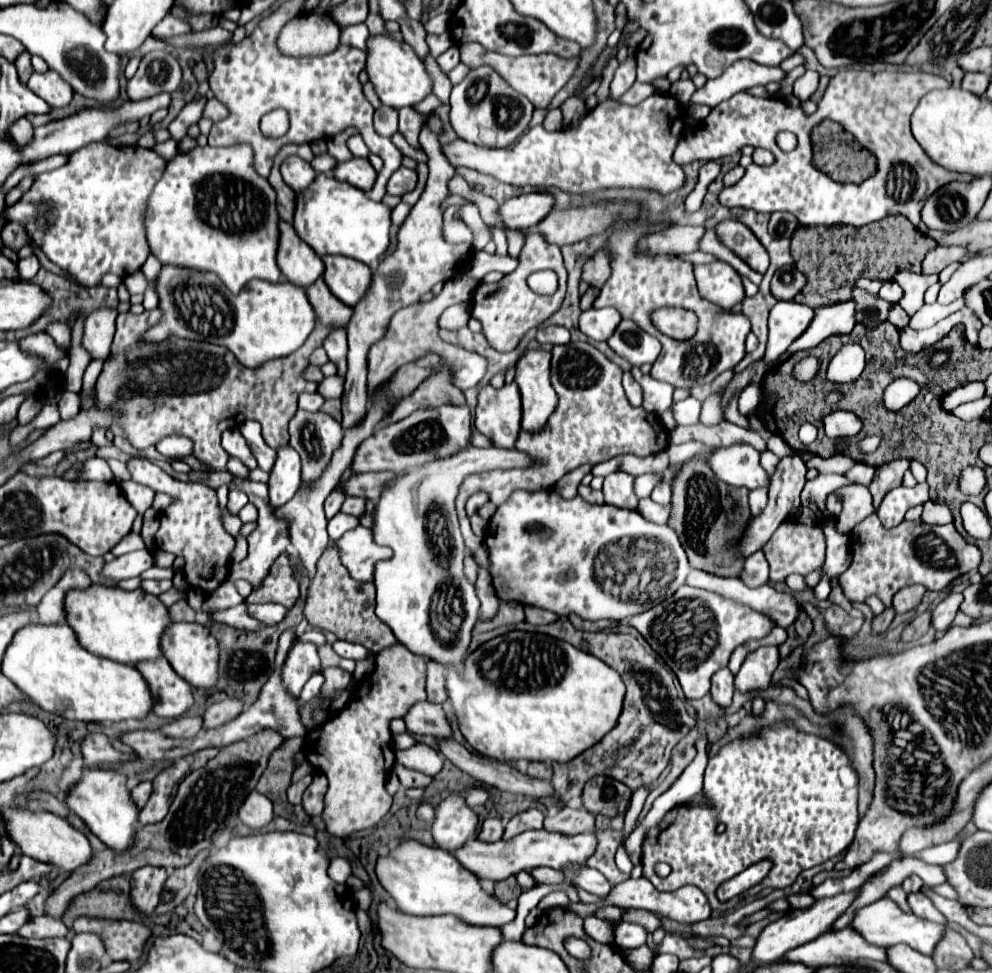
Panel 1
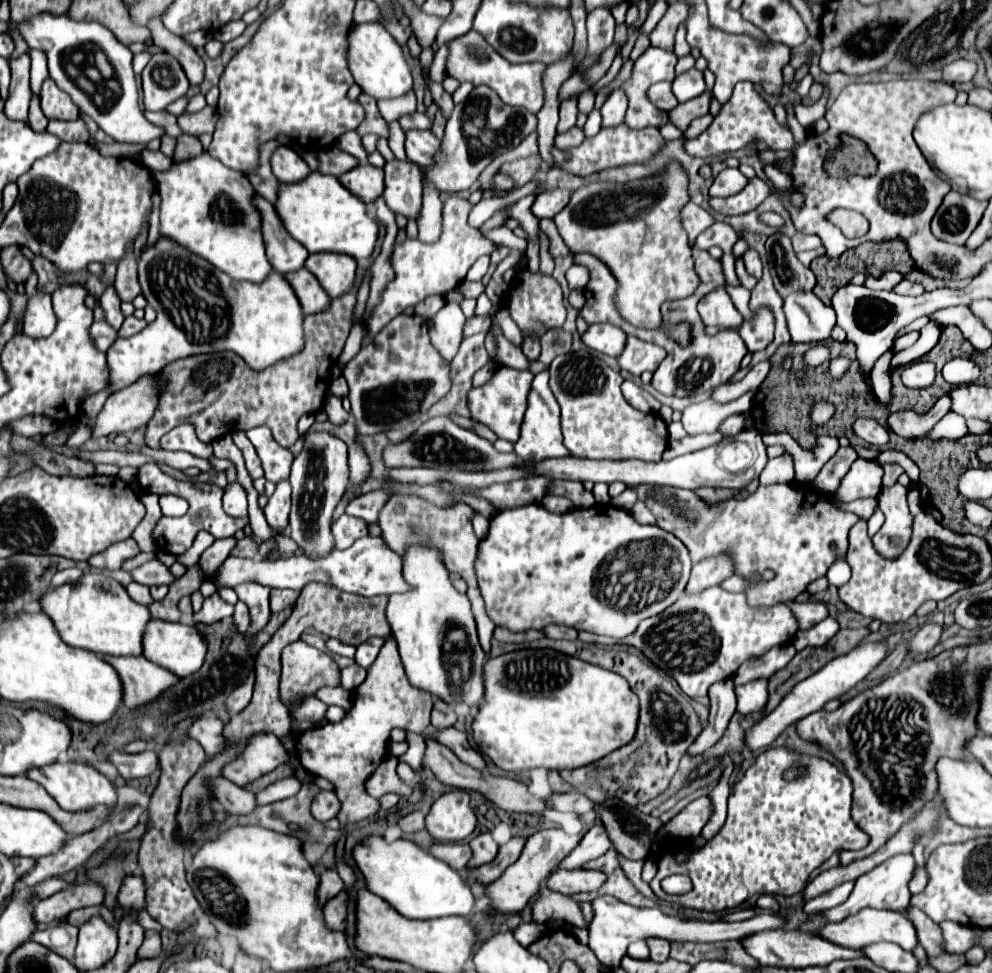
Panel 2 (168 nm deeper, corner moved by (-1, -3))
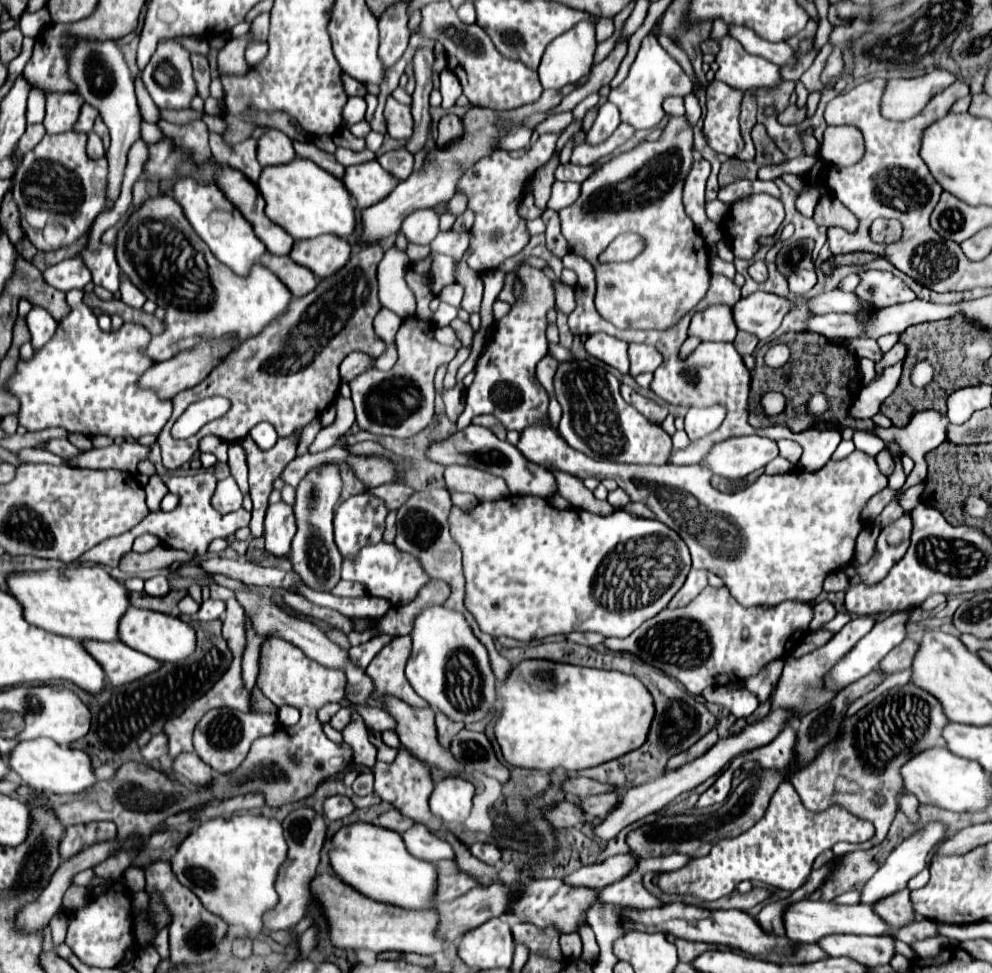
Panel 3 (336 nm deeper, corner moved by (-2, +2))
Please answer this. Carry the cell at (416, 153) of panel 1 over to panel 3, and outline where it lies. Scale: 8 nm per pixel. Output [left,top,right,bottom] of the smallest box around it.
[343,74,367,96]

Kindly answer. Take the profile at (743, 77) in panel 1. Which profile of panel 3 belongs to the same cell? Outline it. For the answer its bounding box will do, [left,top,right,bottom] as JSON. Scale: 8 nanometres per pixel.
[561,116,709,330]

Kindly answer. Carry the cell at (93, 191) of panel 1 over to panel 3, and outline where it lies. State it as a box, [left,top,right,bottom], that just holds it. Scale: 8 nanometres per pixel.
[11,134,107,250]

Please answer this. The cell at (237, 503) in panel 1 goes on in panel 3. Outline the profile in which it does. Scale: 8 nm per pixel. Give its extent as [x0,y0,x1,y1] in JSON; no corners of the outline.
[213,476,243,514]

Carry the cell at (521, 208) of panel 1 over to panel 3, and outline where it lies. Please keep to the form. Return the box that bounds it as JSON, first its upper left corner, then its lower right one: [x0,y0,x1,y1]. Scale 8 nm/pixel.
[547,182,581,212]

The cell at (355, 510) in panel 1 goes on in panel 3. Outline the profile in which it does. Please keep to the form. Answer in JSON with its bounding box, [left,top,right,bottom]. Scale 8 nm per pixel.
[369,484,413,512]

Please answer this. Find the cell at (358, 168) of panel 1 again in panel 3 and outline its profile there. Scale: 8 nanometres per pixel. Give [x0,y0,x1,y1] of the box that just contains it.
[343,160,397,208]

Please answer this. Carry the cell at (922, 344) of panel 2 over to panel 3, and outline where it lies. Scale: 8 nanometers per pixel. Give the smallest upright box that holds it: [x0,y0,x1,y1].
[851,362,901,418]

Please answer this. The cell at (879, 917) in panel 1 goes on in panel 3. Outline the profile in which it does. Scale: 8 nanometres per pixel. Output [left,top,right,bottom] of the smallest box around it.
[785,900,893,944]

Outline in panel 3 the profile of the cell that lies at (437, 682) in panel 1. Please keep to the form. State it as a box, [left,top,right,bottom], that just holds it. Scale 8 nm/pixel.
[435,712,463,746]

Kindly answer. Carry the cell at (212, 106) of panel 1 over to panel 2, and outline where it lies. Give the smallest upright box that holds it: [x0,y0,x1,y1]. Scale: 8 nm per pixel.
[178,105,218,135]

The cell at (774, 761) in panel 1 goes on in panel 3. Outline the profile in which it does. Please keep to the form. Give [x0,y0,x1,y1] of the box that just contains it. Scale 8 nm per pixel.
[653,782,875,902]

